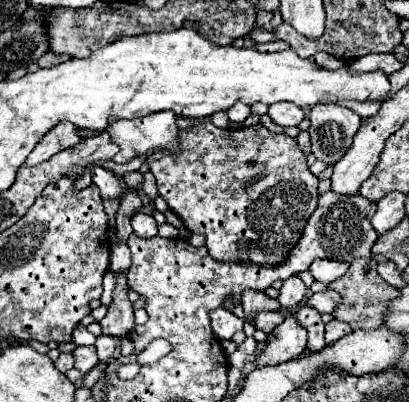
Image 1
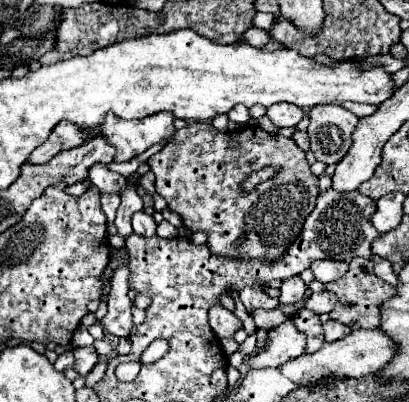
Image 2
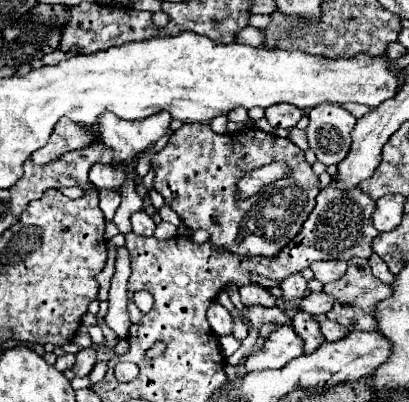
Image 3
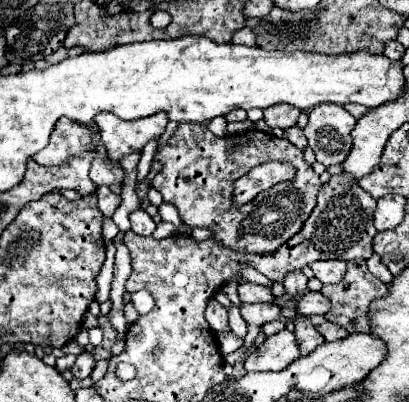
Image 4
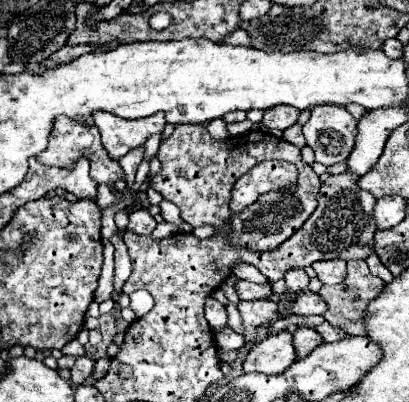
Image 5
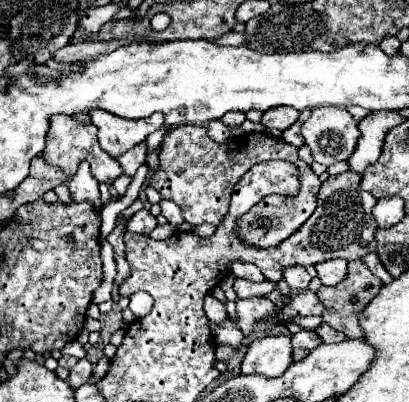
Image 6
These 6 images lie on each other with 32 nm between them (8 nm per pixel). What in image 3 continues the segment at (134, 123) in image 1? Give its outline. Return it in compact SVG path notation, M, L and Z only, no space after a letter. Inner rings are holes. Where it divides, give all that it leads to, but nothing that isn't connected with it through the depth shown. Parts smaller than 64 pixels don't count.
M104 112L98 128L104 144L114 150L114 162L126 162L168 134L170 122L172 116L168 112L158 112L144 120L120 120L112 112Z

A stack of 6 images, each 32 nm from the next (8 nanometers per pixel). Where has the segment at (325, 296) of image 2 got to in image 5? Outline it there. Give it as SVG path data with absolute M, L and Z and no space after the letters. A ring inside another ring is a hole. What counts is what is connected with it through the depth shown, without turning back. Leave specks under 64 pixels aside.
M310 290L298 294L292 308L290 308L292 314L300 314L300 316L324 314L326 310L328 310L328 304L324 304L324 300L320 300L320 294L314 294Z

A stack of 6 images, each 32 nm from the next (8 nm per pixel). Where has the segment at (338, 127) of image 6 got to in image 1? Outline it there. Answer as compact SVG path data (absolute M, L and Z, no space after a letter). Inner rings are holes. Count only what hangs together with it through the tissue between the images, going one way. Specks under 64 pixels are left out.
M318 104L308 118L312 154L328 164L336 164L346 154L362 122L354 110L336 104Z

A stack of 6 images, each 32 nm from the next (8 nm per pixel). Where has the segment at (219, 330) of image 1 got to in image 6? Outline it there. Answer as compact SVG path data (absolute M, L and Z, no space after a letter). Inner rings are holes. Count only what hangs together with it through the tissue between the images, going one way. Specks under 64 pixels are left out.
M212 294L204 300L204 312L206 312L206 316L208 316L208 320L210 320L212 324L224 324L226 318L228 318L224 304L218 302Z

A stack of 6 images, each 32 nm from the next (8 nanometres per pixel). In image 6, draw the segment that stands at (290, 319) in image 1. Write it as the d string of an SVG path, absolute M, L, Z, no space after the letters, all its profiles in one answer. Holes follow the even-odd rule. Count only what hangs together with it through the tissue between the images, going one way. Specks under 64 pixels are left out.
M290 334L266 336L248 346L242 360L242 374L256 372L264 376L280 376L292 362Z

